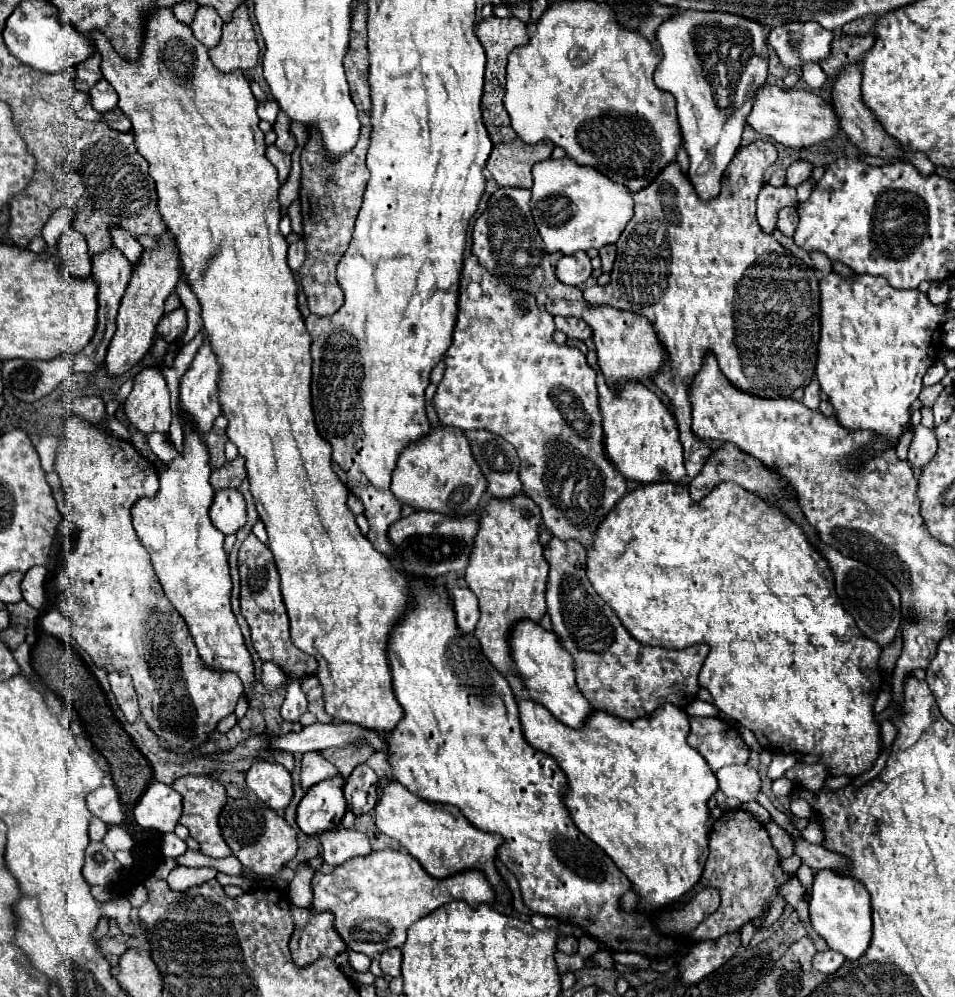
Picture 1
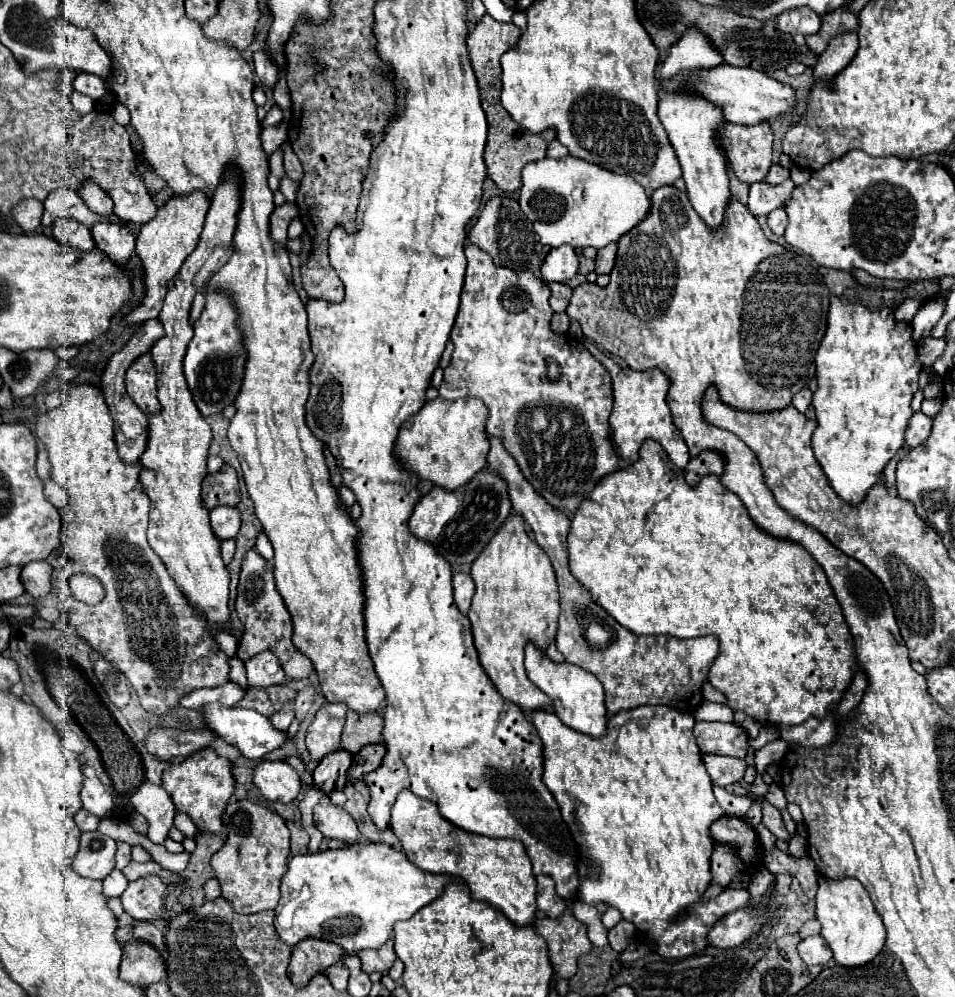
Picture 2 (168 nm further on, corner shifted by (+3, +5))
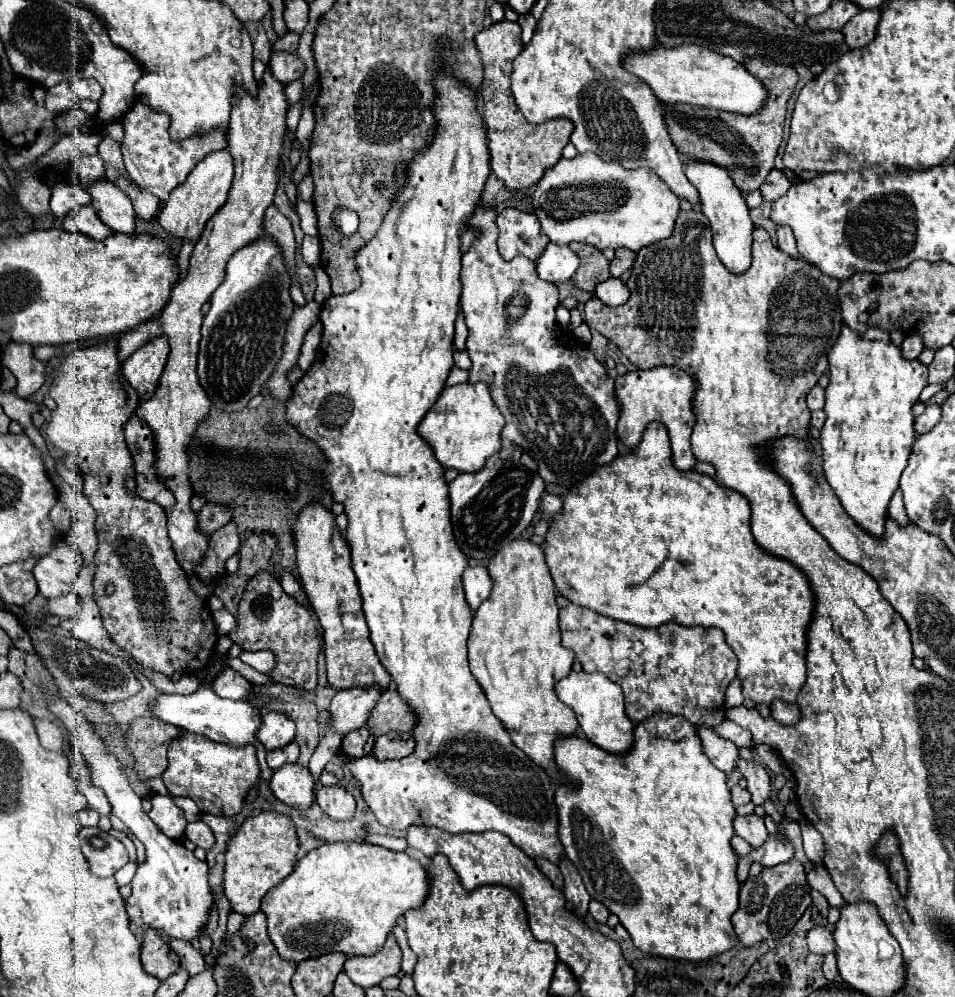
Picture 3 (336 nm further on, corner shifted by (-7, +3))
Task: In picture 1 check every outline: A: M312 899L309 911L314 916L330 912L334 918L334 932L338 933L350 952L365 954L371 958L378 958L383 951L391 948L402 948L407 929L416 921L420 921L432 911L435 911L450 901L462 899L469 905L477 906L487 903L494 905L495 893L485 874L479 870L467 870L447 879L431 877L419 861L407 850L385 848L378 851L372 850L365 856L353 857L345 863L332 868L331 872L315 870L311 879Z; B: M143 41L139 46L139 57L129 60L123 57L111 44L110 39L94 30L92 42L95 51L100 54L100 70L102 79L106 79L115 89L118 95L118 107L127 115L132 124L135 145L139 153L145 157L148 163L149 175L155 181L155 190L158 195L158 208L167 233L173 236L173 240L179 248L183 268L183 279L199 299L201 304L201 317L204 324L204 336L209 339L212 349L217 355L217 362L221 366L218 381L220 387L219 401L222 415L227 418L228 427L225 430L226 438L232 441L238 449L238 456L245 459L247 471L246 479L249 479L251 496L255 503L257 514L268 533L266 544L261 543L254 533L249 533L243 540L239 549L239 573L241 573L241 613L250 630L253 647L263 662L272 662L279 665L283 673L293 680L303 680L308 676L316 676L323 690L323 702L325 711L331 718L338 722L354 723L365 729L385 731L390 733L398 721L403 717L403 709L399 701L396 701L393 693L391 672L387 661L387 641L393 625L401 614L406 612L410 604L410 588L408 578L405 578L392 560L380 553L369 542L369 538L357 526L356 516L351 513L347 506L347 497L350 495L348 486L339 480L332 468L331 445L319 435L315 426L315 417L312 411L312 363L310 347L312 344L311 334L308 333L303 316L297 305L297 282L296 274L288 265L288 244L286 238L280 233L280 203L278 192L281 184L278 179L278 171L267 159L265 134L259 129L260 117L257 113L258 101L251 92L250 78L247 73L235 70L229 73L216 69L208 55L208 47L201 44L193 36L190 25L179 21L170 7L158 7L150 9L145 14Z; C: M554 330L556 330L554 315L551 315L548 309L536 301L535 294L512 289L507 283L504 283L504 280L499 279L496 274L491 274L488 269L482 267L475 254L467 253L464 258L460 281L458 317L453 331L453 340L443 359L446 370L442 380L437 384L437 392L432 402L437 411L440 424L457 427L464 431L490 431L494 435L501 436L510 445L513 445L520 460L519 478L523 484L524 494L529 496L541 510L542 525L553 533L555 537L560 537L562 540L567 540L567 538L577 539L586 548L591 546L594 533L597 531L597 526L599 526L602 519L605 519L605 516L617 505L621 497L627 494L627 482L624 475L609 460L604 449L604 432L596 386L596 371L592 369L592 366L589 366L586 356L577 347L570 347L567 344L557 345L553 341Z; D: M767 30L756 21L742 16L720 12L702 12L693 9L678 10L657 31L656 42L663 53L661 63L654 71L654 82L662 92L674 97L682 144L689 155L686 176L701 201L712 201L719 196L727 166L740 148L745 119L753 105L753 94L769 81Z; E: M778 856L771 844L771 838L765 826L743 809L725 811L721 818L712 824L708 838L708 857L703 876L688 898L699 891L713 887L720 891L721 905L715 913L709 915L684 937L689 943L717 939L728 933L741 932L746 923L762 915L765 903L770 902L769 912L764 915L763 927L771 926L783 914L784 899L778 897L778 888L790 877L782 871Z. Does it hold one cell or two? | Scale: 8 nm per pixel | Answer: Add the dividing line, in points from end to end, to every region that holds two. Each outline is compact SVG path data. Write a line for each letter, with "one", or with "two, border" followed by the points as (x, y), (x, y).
A: one
B: two, border (266, 543), (279, 575), (279, 589), (289, 621), (290, 640), (316, 660), (316, 675)
C: one
D: one
E: one

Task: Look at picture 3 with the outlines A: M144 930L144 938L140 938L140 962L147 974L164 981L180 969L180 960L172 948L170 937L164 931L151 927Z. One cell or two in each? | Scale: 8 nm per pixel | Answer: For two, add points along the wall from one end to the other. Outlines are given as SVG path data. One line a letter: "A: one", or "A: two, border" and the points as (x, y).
A: one

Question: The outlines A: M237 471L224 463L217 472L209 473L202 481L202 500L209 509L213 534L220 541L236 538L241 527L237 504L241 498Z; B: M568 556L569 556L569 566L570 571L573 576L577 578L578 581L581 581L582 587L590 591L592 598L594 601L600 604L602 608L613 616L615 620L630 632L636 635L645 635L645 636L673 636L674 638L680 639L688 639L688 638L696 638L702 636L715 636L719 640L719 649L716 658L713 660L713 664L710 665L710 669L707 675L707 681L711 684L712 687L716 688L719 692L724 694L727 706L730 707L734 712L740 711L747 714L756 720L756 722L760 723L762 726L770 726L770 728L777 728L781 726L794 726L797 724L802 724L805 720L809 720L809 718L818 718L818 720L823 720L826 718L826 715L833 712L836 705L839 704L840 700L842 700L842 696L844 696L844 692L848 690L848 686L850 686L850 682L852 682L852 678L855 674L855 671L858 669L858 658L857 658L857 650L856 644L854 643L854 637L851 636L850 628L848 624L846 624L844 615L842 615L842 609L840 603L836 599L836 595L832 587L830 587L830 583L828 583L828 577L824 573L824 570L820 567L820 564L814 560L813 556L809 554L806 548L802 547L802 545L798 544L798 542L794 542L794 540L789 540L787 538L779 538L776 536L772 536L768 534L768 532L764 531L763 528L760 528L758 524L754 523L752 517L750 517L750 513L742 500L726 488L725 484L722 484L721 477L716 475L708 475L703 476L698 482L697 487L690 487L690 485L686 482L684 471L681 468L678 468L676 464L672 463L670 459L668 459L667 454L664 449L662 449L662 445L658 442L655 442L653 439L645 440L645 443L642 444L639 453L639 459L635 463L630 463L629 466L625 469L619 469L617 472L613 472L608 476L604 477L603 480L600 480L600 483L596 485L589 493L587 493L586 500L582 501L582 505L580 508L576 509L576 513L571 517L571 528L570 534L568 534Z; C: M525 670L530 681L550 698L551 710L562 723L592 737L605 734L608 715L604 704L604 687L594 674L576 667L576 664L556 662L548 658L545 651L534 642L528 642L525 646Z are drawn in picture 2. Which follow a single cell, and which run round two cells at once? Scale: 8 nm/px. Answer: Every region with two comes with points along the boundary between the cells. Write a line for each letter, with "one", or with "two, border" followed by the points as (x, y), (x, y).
A: two, border (236, 506), (220, 504), (209, 510)
B: one
C: one

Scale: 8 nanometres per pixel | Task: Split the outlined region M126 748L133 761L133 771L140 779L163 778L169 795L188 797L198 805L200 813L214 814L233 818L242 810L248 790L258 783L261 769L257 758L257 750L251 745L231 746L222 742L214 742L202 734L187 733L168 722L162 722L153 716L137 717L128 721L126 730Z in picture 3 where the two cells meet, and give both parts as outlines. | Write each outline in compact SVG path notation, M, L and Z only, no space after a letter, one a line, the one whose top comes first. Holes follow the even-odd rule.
M153 716L137 717L128 721L126 748L133 761L133 771L140 779L162 777L168 767L168 744L182 735L183 730Z
M186 731L169 742L167 760L168 767L162 774L162 778L169 795L191 798L198 805L200 813L207 812L207 814L228 818L233 818L242 810L248 790L258 783L261 773L257 750L253 746L231 746L209 740L202 734L187 733Z

